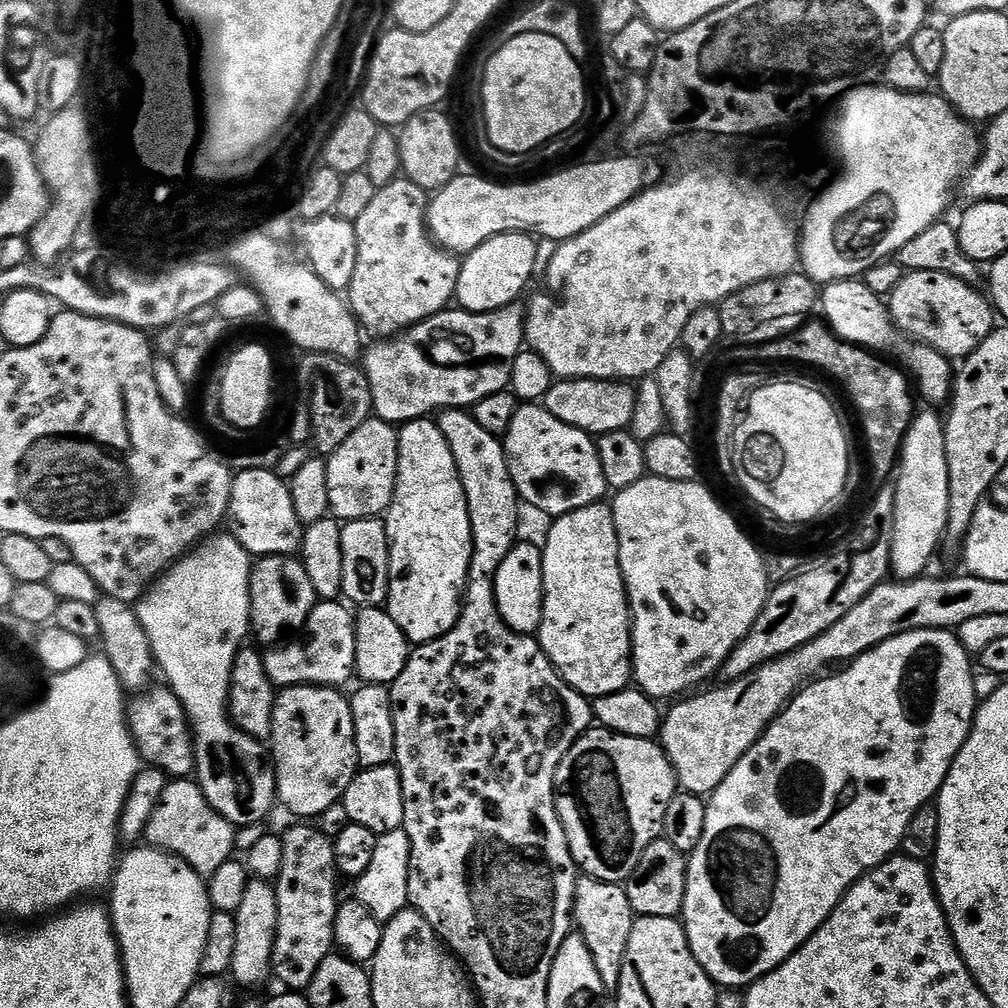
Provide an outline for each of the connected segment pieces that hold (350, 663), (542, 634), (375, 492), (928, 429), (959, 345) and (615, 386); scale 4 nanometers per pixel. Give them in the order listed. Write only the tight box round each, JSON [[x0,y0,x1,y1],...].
[[263,600,356,689],[538,503,632,698],[326,418,398,522],[891,406,949,580],[887,270,994,358],[542,379,637,438]]

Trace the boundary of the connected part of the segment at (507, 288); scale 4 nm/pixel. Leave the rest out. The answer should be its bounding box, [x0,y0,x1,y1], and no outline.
[455,232,536,312]

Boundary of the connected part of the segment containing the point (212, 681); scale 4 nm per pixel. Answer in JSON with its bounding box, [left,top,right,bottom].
[134,534,278,826]

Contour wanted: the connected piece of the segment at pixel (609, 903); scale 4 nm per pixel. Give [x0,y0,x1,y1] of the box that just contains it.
[572,875,636,989]

